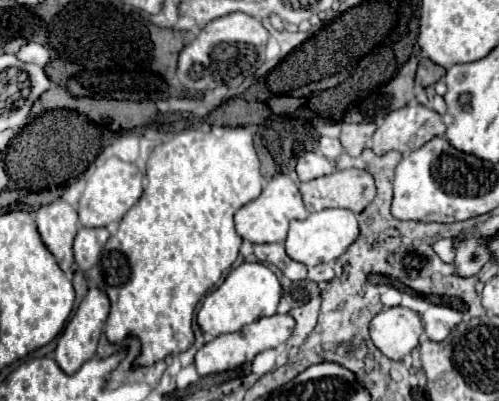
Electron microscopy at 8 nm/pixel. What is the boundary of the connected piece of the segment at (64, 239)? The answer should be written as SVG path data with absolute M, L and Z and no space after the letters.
M54 200L36 210L36 224L46 248L54 254L58 266L72 274L72 242L78 232L78 214L74 206L64 200Z

